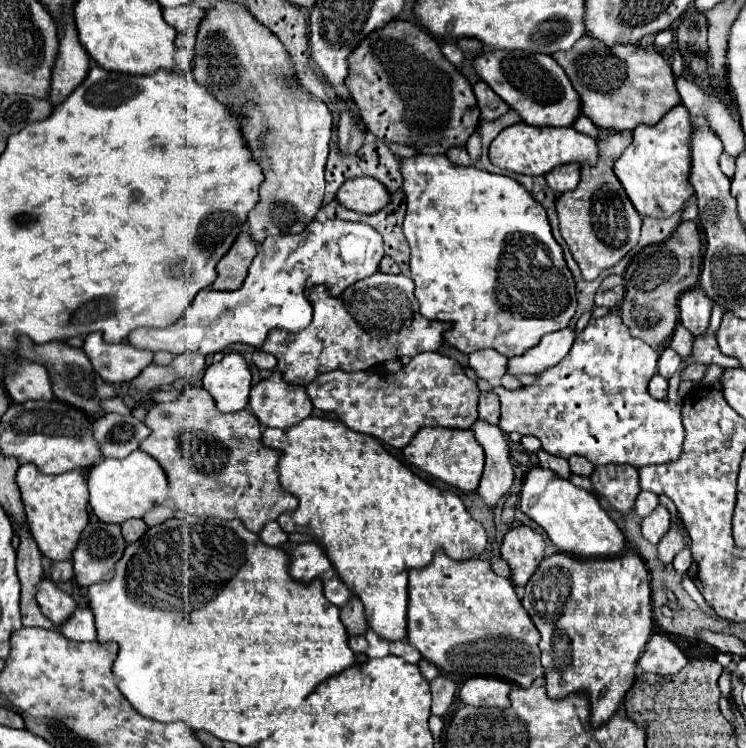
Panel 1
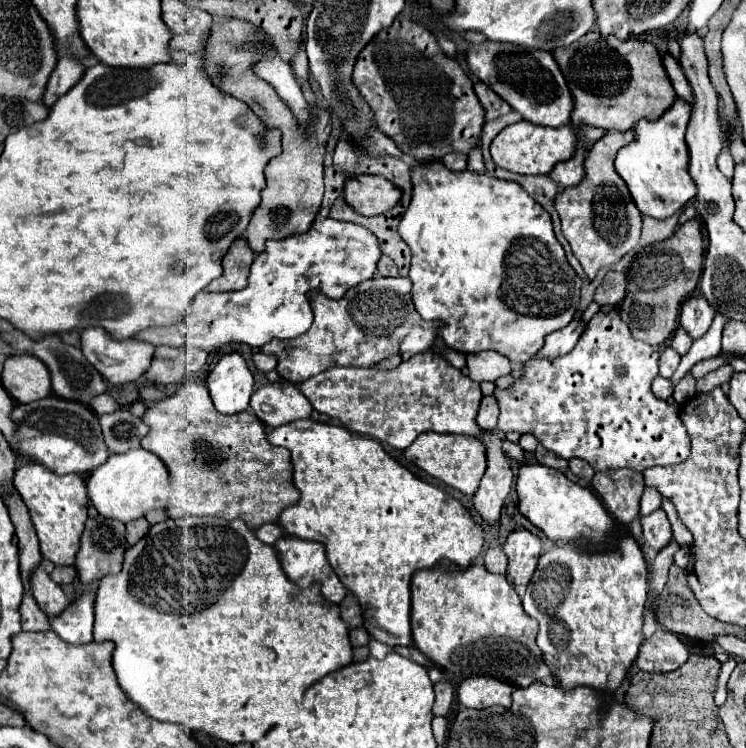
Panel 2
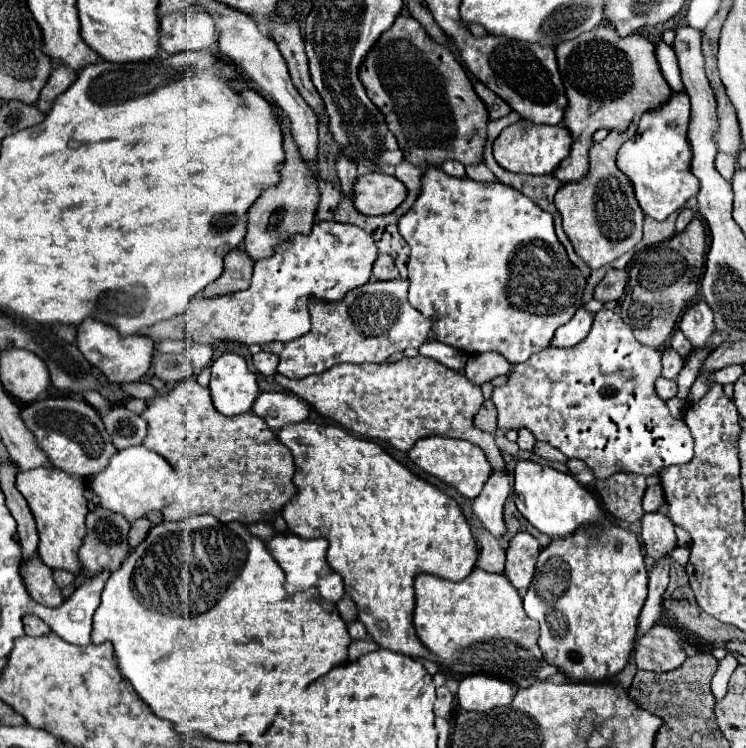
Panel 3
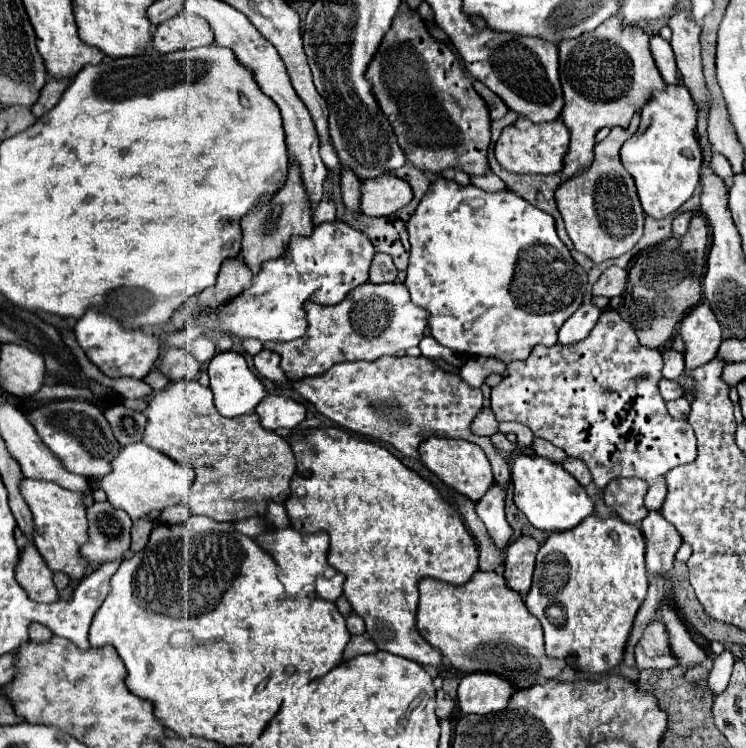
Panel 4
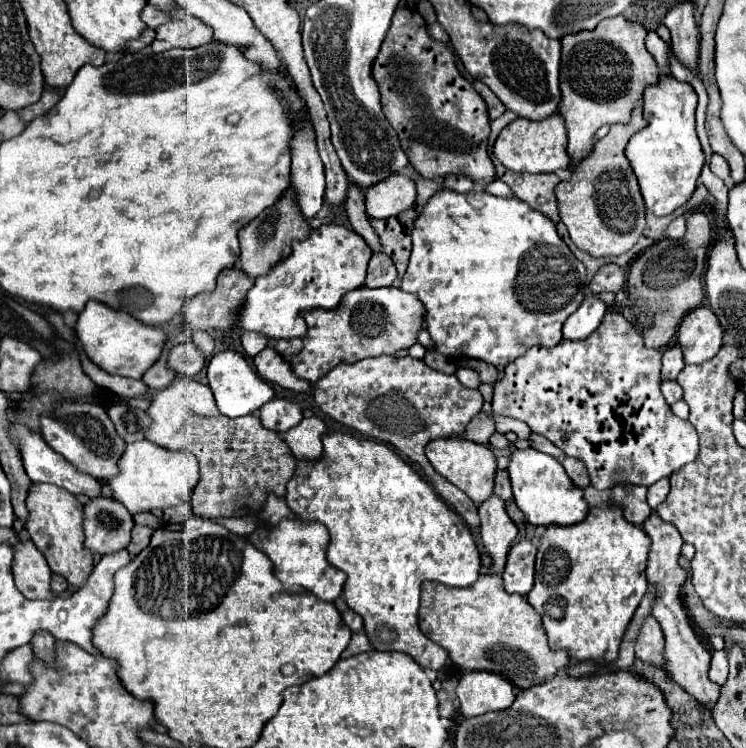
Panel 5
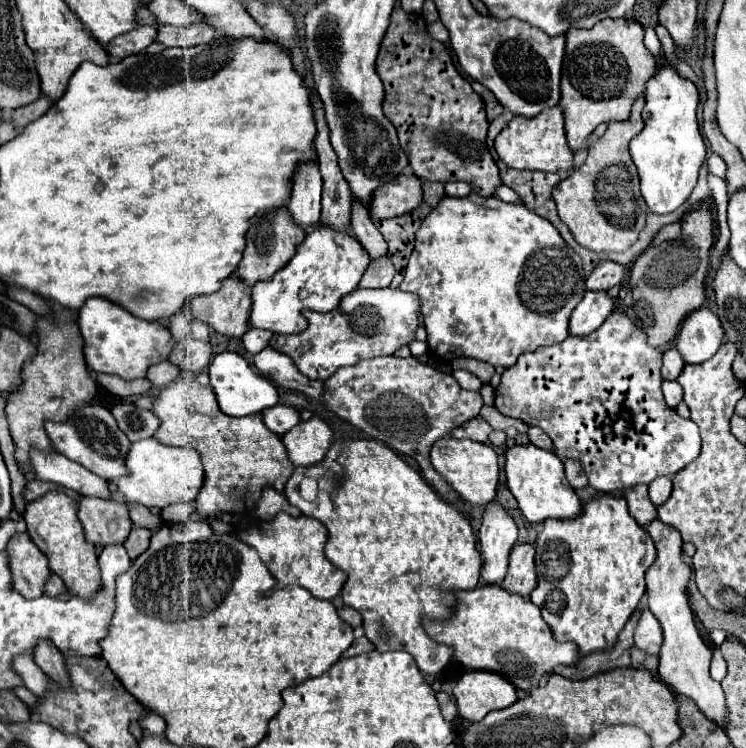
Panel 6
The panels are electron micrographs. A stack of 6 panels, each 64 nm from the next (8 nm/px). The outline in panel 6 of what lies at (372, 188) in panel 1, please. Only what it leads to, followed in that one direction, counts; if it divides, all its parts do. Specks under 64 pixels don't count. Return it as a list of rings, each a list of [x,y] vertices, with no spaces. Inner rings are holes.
[[[400,174],[390,184],[378,188],[372,196],[370,214],[374,218],[396,218],[408,214],[422,204],[422,180],[414,174],[404,176]]]

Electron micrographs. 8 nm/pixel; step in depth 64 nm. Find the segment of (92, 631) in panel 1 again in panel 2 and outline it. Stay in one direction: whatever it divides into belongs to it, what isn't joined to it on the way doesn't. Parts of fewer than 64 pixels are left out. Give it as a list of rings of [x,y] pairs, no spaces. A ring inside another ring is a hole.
[[[96,588],[82,592],[68,608],[58,614],[49,616],[52,630],[70,644],[88,644],[92,642],[92,624],[94,624],[94,594]]]

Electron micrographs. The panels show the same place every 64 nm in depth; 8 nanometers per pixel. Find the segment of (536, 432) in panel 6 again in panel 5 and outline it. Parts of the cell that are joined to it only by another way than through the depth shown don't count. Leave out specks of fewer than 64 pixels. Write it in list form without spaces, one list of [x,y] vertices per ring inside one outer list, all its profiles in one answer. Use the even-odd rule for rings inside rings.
[[[530,434],[530,446],[532,448],[536,448],[536,450],[540,450],[540,452],[546,452],[546,454],[550,454],[550,456],[556,456],[558,460],[562,460],[564,458],[564,452],[560,450],[560,448],[556,448],[548,438],[544,438],[544,436],[540,436],[540,434]]]

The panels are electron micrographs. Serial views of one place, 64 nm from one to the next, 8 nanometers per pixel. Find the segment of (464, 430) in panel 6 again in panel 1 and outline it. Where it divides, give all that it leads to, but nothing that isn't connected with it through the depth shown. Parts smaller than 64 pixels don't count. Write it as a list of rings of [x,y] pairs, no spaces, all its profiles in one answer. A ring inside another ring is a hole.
[[[486,392],[480,396],[480,420],[486,420],[488,424],[498,424],[500,420],[500,402],[494,392]]]

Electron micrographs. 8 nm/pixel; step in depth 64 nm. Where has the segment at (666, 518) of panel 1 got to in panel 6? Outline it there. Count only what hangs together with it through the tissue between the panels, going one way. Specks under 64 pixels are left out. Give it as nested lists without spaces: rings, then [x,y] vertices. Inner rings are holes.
[[[658,518],[648,524],[648,534],[652,536],[658,558],[646,572],[646,596],[648,606],[652,614],[658,618],[662,630],[664,630],[664,644],[660,650],[660,666],[658,674],[660,678],[676,692],[696,702],[696,706],[702,710],[706,718],[716,722],[720,728],[726,730],[728,726],[728,708],[724,702],[724,692],[720,688],[720,682],[712,680],[708,674],[712,650],[704,644],[704,640],[698,634],[694,614],[690,610],[686,584],[690,580],[690,566],[682,562],[682,538],[680,532],[672,526],[662,524]]]

